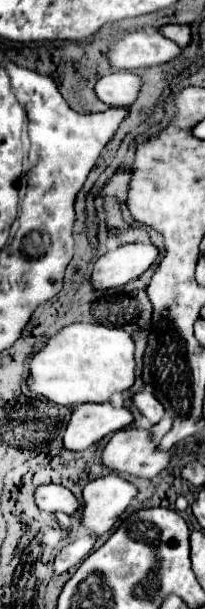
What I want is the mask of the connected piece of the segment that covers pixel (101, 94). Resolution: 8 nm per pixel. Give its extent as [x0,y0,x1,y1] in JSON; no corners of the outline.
[96,71,140,107]

